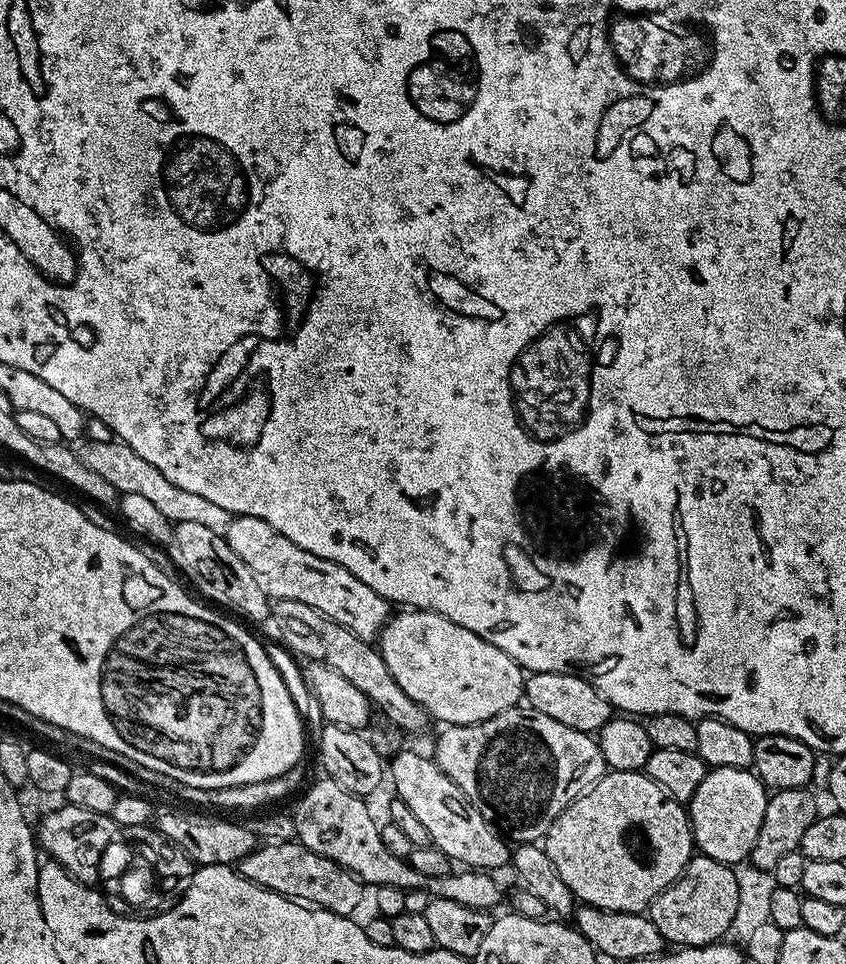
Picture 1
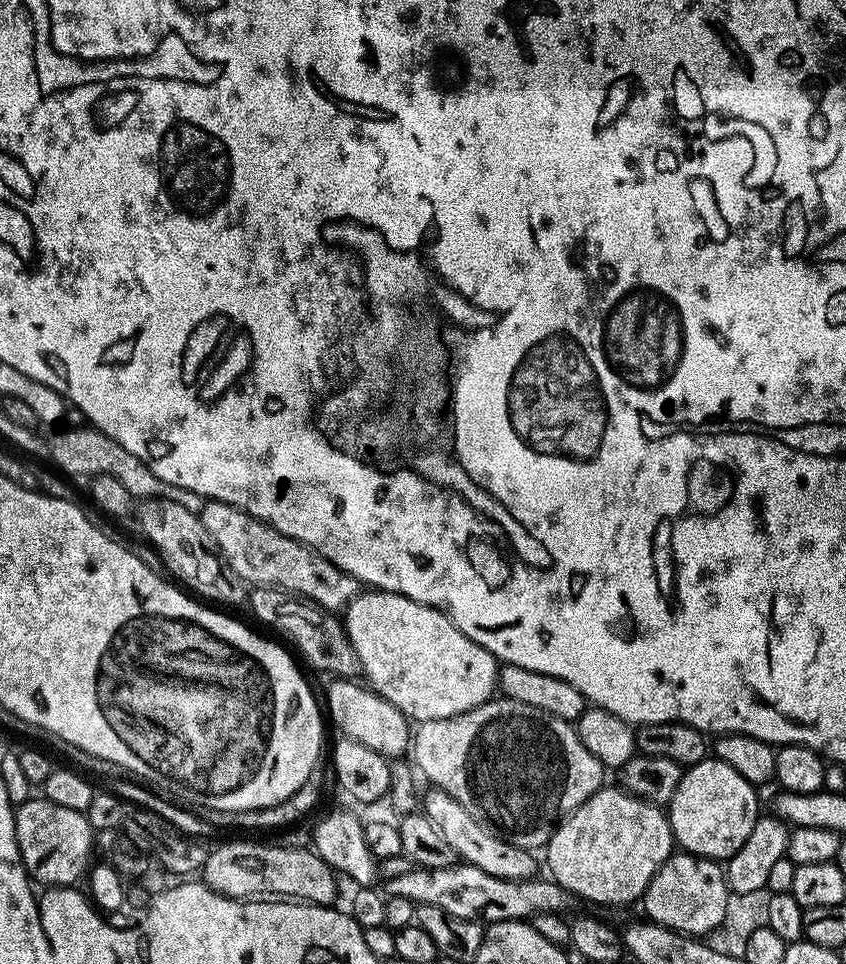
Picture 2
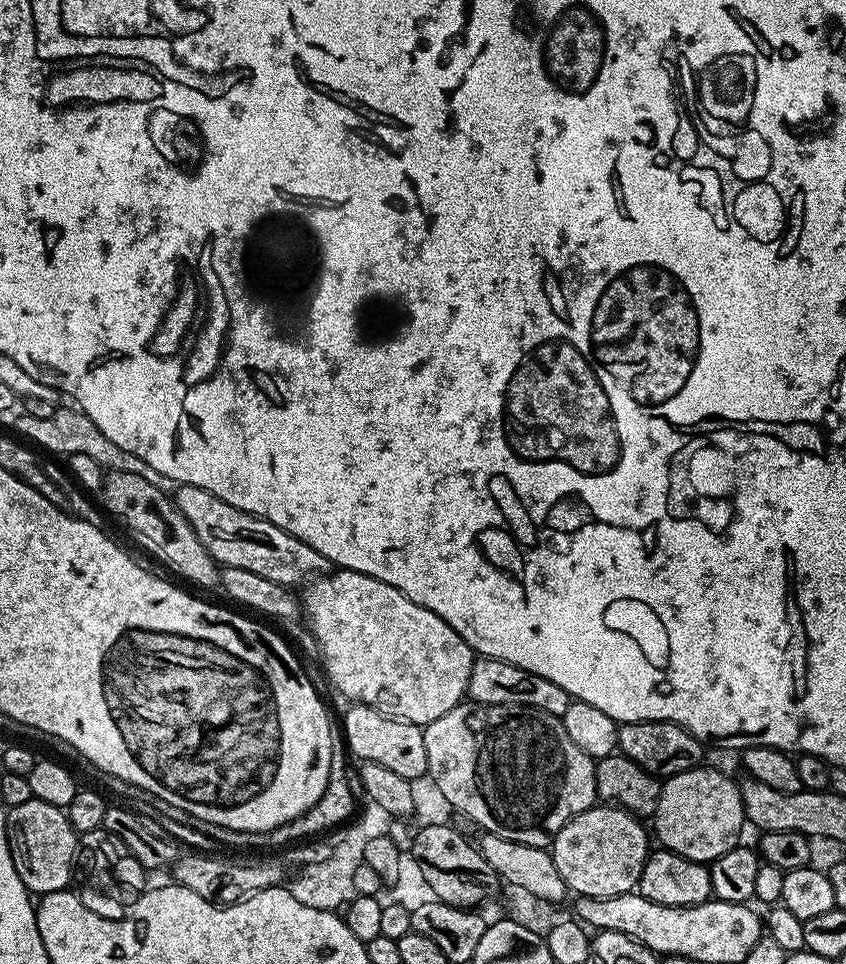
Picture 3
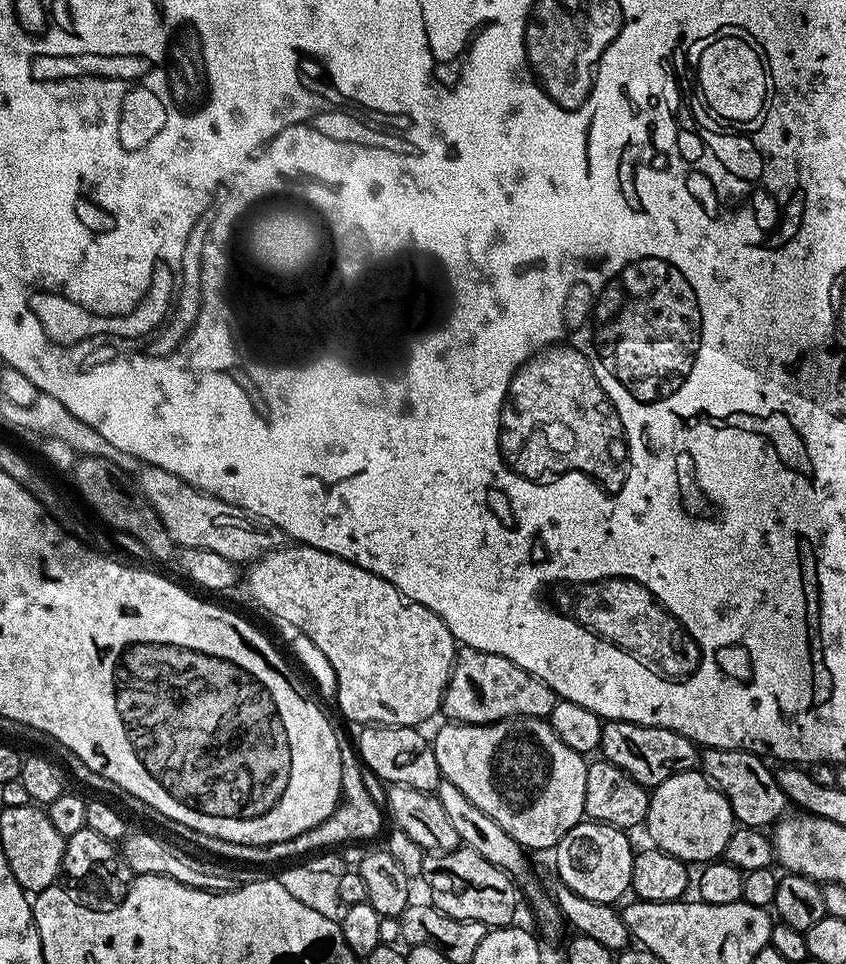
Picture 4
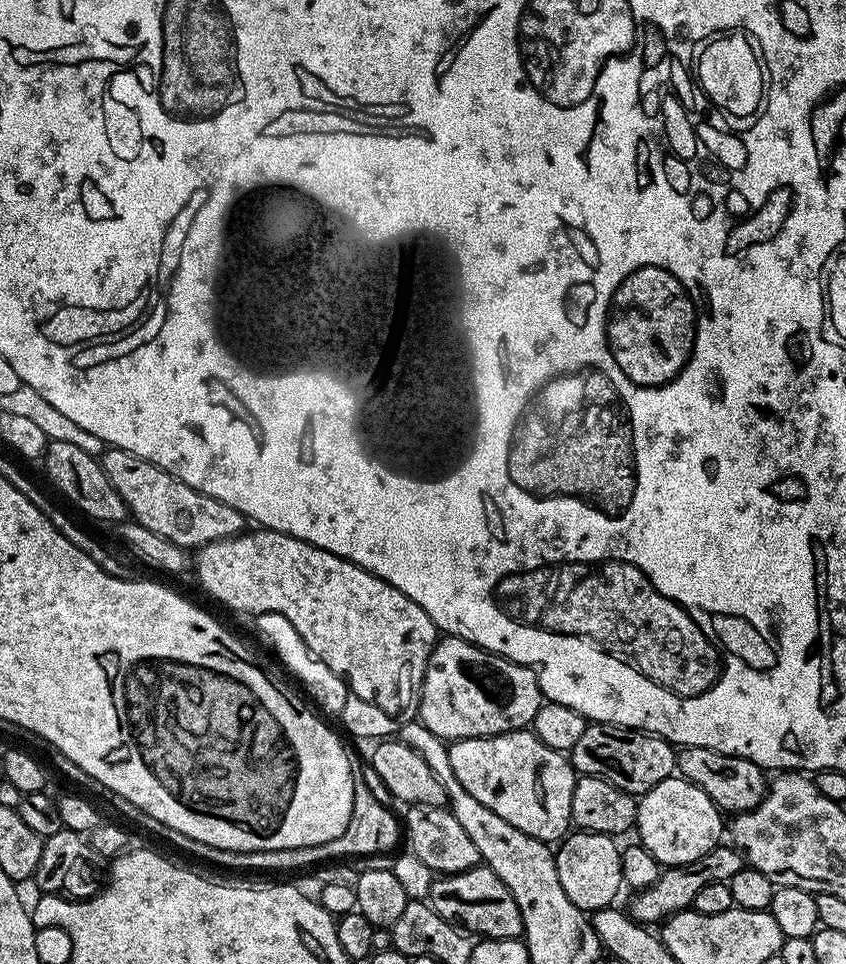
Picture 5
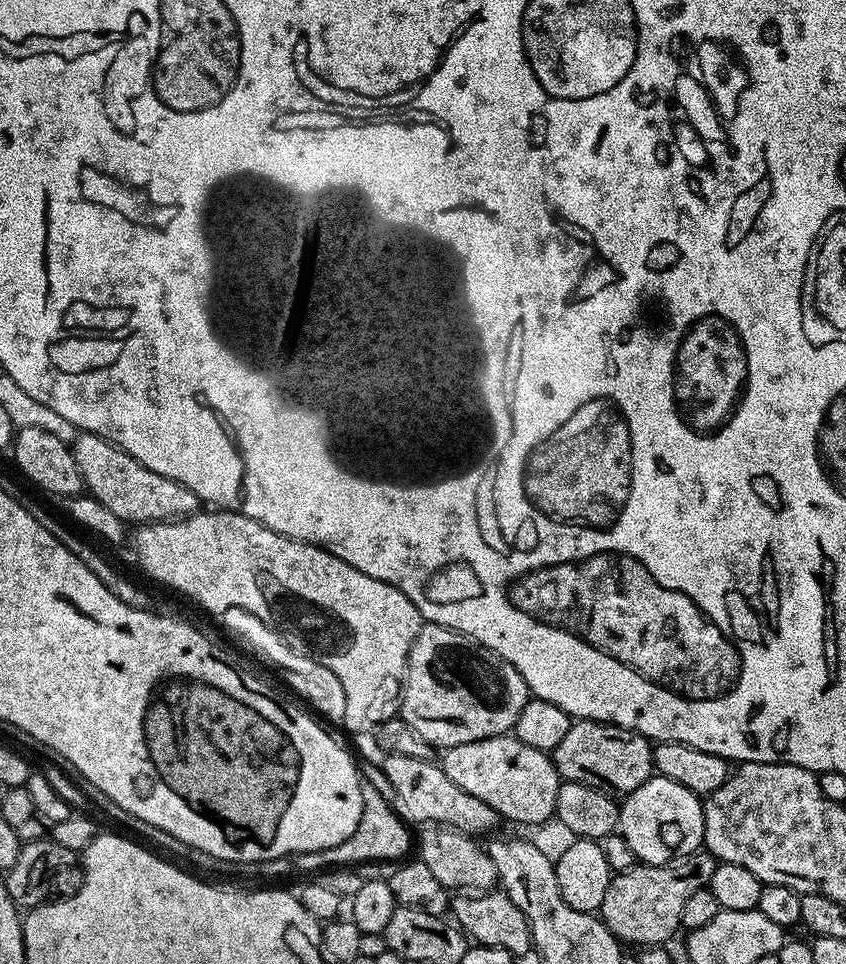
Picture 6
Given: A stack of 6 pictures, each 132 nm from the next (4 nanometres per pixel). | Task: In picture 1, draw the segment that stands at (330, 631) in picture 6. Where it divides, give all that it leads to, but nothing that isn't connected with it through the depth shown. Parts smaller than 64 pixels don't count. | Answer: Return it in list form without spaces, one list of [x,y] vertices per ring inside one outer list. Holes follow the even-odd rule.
[[[400,610],[385,624],[378,637],[378,647],[386,666],[390,666],[390,674],[394,674],[394,682],[427,710],[433,721],[441,720],[441,725],[473,724],[486,718],[494,718],[494,714],[502,714],[508,708],[515,708],[521,703],[524,695],[525,669],[517,664],[510,654],[498,650],[490,642],[478,638],[466,626],[458,626],[437,612],[419,610]]]

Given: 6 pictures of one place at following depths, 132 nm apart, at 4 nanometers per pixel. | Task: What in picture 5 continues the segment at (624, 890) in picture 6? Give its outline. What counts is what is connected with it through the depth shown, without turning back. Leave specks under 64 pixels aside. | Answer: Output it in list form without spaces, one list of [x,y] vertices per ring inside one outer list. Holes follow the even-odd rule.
[[[721,842],[711,848],[702,858],[694,858],[694,862],[683,866],[668,866],[660,873],[660,877],[649,888],[641,888],[636,896],[626,905],[626,911],[637,924],[656,926],[673,916],[675,912],[691,909],[694,894],[707,884],[723,884],[746,867],[744,855],[731,843]]]

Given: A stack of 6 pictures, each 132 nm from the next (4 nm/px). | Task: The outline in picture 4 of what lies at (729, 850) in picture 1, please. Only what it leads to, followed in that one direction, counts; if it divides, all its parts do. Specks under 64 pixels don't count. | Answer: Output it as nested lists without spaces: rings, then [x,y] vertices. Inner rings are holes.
[[[699,770],[679,772],[651,789],[646,829],[649,841],[666,854],[685,862],[711,862],[723,857],[733,827],[730,802]]]

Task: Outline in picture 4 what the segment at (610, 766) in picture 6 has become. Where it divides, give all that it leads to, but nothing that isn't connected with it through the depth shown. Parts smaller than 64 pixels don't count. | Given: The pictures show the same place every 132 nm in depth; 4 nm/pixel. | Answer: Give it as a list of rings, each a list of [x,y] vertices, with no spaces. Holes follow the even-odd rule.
[[[610,720],[602,726],[599,755],[618,766],[634,782],[655,786],[679,772],[691,772],[698,764],[698,748],[692,741],[669,728],[643,728],[625,720]]]

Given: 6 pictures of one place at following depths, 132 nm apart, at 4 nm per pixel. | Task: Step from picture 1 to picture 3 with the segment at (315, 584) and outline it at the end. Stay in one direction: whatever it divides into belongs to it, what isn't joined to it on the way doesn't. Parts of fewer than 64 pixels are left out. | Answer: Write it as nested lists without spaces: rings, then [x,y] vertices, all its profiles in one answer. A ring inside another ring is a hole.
[[[179,485],[175,489],[174,499],[178,510],[182,510],[182,518],[186,518],[190,526],[194,526],[198,542],[206,546],[208,553],[216,559],[217,565],[251,570],[253,574],[262,574],[262,578],[270,578],[270,582],[285,586],[303,585],[309,578],[329,571],[328,559],[318,554],[314,546],[306,546],[306,542],[286,534],[286,530],[263,520],[261,516],[252,516],[238,510],[198,486]]]

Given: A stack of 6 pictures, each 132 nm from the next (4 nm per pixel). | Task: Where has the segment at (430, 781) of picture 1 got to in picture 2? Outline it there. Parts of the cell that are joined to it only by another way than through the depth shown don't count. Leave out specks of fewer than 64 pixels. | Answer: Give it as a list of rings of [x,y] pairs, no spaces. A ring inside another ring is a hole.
[[[429,787],[428,793],[422,796],[422,811],[425,816],[434,822],[436,829],[454,846],[457,857],[463,863],[473,864],[478,870],[486,870],[486,874],[494,874],[494,878],[506,878],[507,880],[531,880],[537,875],[536,860],[527,848],[519,848],[502,838],[498,838],[490,829],[485,828],[450,794],[446,794],[441,788]]]

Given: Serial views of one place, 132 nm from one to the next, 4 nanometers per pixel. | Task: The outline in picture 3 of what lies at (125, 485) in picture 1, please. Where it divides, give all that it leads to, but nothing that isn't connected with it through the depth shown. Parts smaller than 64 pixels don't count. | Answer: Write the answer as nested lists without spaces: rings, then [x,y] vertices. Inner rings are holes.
[[[57,407],[50,417],[38,418],[29,414],[21,414],[22,416],[16,420],[16,428],[21,432],[19,435],[21,437],[29,436],[29,438],[24,438],[31,441],[33,445],[41,444],[48,452],[61,452],[61,457],[86,454],[90,458],[94,458],[94,462],[98,462],[100,467],[105,470],[142,474],[142,478],[146,478],[146,482],[151,482],[153,486],[158,486],[158,490],[166,493],[173,491],[174,481],[166,478],[166,474],[154,470],[154,466],[150,466],[148,463],[142,462],[142,458],[130,454],[130,450],[122,450],[122,446],[114,446],[114,442],[110,442],[110,438],[106,438],[106,434],[102,434],[102,430],[98,430],[98,426],[94,426],[94,422],[90,422],[87,414],[75,407],[68,407]]]

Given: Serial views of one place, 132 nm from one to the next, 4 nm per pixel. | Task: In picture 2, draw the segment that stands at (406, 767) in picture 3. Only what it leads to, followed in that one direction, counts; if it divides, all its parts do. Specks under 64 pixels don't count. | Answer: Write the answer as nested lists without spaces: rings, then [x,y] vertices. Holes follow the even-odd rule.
[[[336,678],[331,682],[333,684],[328,688],[326,712],[330,720],[332,715],[341,737],[362,742],[362,746],[370,746],[370,750],[386,758],[403,757],[409,751],[410,721],[402,714],[402,710],[398,710],[398,706],[386,702],[386,698],[382,698],[363,683],[355,684],[355,679]]]

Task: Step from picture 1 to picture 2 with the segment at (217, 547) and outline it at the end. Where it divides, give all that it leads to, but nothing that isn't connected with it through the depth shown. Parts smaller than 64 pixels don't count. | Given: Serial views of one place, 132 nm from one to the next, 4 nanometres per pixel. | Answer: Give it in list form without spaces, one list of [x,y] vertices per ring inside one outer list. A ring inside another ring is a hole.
[[[144,498],[139,501],[134,516],[140,519],[140,528],[144,531],[145,538],[156,547],[161,562],[177,576],[175,579],[185,589],[191,590],[197,597],[203,598],[205,601],[215,602],[220,606],[240,604],[243,600],[245,603],[244,579],[238,574],[234,574],[231,566],[216,551],[214,538],[210,538],[206,526],[202,526],[197,513],[186,510],[186,506],[178,506],[178,502]]]

